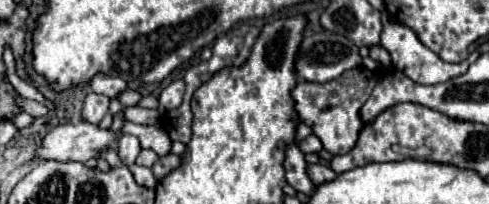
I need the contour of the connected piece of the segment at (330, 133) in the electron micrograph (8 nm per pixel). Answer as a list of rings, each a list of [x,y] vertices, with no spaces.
[[[357,66],[355,70],[347,70],[347,74],[341,74],[335,78],[335,82],[325,82],[323,86],[311,86],[311,82],[297,82],[291,90],[291,98],[295,102],[295,114],[297,122],[303,122],[311,126],[313,134],[321,140],[323,148],[331,154],[347,154],[363,128],[359,110],[365,104],[365,100],[371,96],[373,88],[377,84],[377,74]]]

